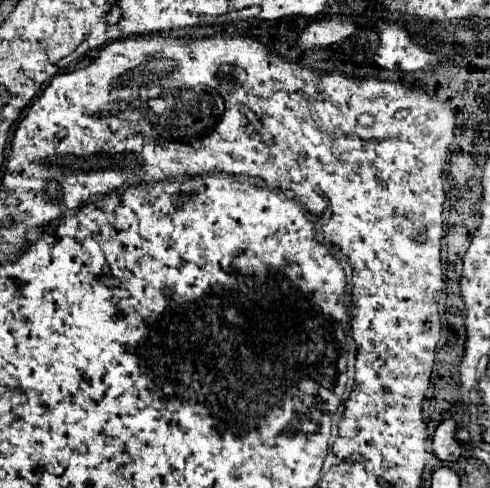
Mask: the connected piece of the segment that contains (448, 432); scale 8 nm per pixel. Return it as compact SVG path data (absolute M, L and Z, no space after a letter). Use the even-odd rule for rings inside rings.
M445 420L437 426L433 436L433 454L441 462L453 462L461 456L461 444L455 438L455 422Z

